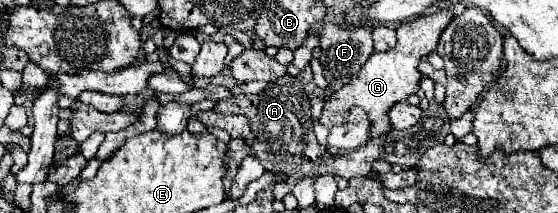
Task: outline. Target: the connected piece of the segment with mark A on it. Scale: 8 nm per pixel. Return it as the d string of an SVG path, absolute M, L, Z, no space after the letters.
M286 73L280 79L268 83L268 87L256 95L236 95L218 101L214 107L216 113L248 117L250 129L256 135L252 145L242 139L230 139L228 169L238 169L246 155L254 155L262 167L274 175L288 175L294 179L308 177L318 159L326 153L314 135L314 119L310 113L310 97L318 95L318 91L322 95L322 89L318 89L314 83L312 73L300 73L296 77Z

